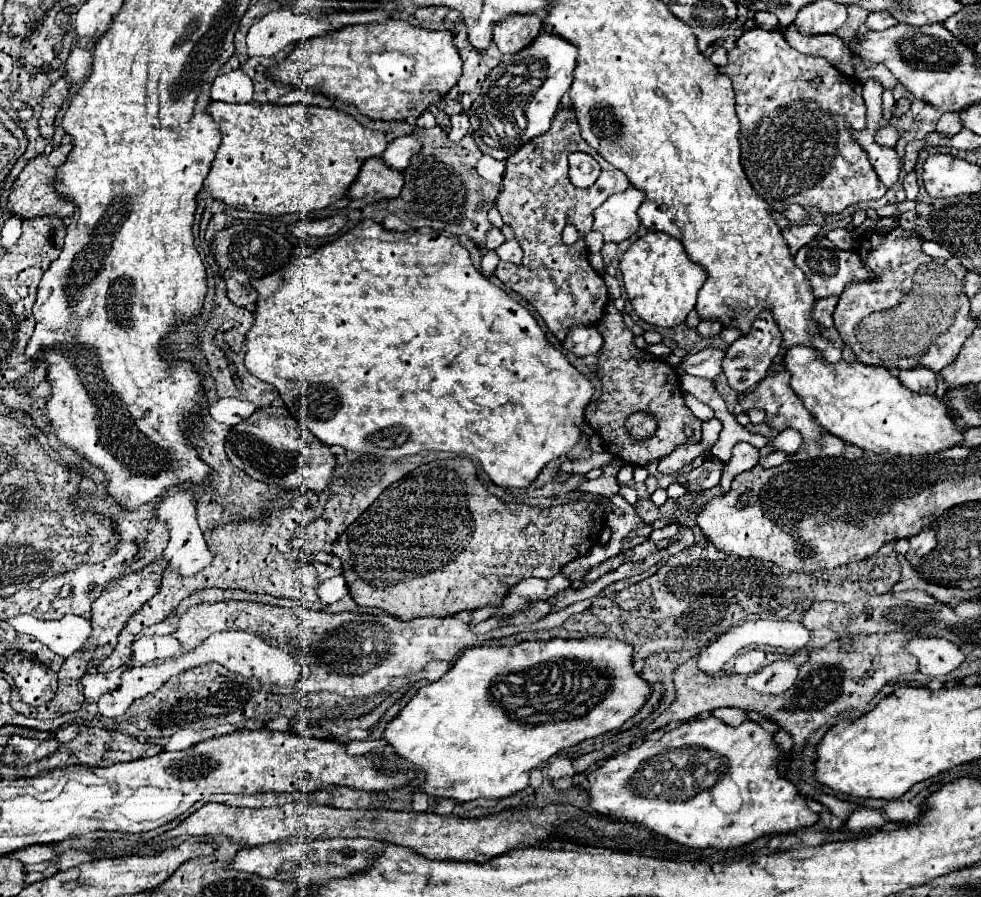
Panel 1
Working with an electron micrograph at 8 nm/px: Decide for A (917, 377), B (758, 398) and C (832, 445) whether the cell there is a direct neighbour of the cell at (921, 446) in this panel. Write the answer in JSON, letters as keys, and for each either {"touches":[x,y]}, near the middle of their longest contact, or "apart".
{"A":{"touches":[911,390]},"B":{"touches":[800,400]},"C":{"touches":[836,436]}}

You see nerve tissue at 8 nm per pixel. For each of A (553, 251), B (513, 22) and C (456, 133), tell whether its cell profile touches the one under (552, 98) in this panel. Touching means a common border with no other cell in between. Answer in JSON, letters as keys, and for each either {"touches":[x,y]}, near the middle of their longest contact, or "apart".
{"A":{"touches":[535,137]},"B":{"touches":[525,47]},"C":{"touches":[468,121]}}

